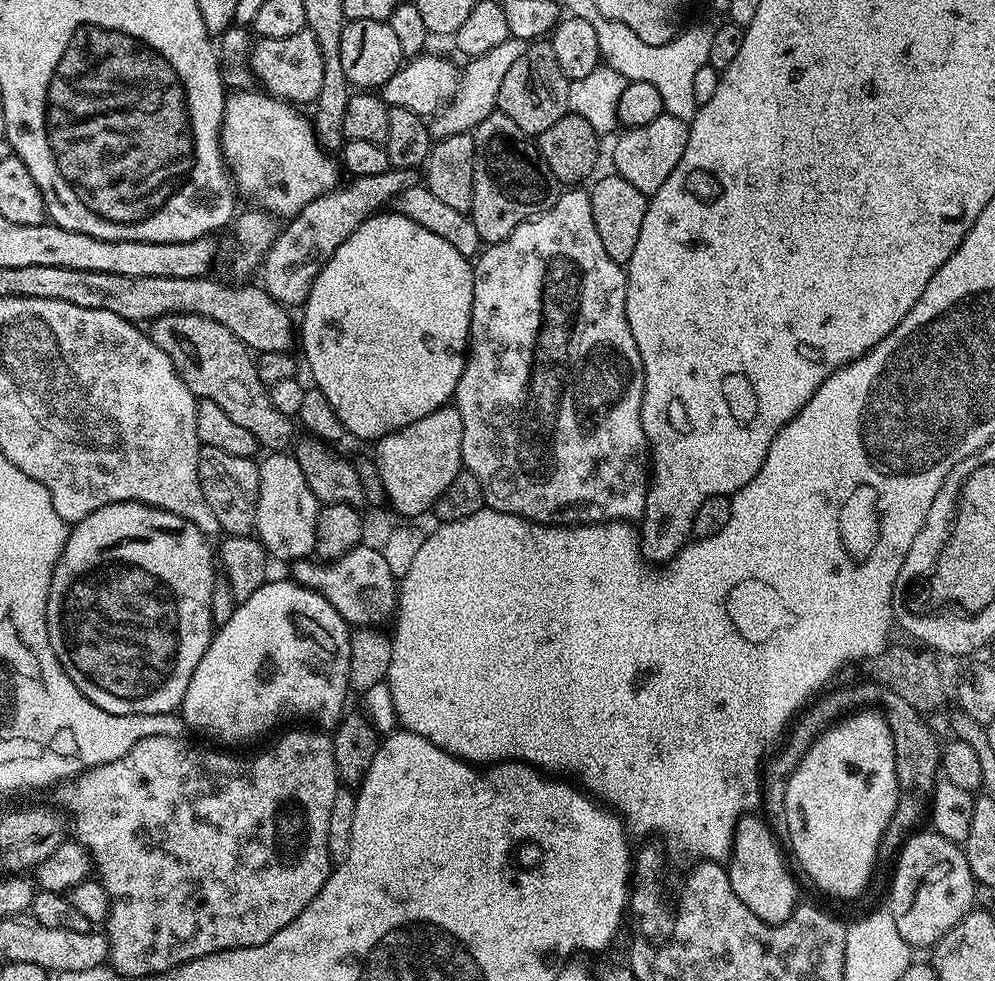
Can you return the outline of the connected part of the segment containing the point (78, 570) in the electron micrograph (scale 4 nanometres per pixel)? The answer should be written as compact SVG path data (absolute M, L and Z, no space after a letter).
M114 502L94 510L94 514L86 514L86 518L75 521L68 533L68 541L52 571L50 594L48 595L48 633L50 646L54 646L54 654L58 654L58 662L62 662L62 670L70 674L74 686L94 702L94 706L102 706L110 714L119 716L141 716L142 714L166 714L176 712L184 701L186 686L190 686L190 678L207 650L208 643L214 635L211 620L211 588L214 579L214 548L208 545L209 537L194 522L182 518L178 514L170 514L161 508L149 504L130 502Z

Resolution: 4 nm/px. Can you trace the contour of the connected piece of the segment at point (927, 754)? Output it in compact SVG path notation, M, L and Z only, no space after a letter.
M862 680L862 683L852 687L838 686L829 689L832 696L832 708L844 714L861 706L872 706L874 702L882 701L882 710L888 720L888 728L894 738L896 781L900 784L901 791L912 794L928 794L935 788L939 775L941 741L938 742L933 730L927 723L928 720L922 713L916 711L898 694L893 694L876 682Z

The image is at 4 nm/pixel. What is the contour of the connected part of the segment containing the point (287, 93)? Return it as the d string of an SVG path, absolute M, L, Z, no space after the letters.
M310 31L290 34L290 38L257 39L252 46L250 67L259 87L269 96L293 106L311 105L320 97L322 90L322 50L318 38Z

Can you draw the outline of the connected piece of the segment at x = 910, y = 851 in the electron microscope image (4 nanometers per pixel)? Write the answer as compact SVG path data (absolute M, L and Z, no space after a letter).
M925 830L917 831L913 834L908 841L903 844L902 849L899 851L899 855L896 856L894 860L894 867L896 866L896 873L892 876L892 890L890 886L890 896L892 892L892 905L890 905L890 911L892 917L894 918L894 926L898 926L898 934L902 934L902 938L906 938L906 942L912 945L913 949L920 950L920 948L931 949L935 944L937 944L943 936L947 934L950 930L954 930L954 926L959 920L963 918L967 912L973 911L974 905L972 904L976 900L976 891L978 891L978 885L976 879L972 877L972 871L968 865L968 860L964 856L964 849L959 844L950 842L946 838L942 838L935 830Z

